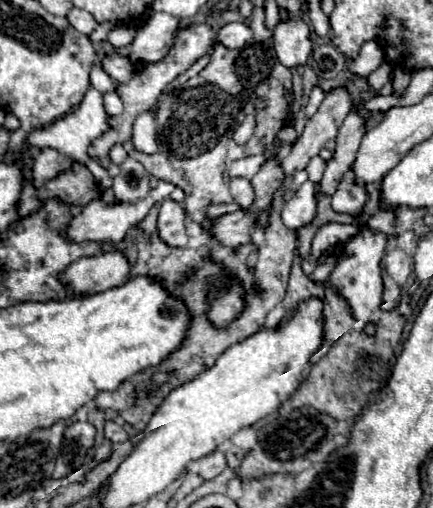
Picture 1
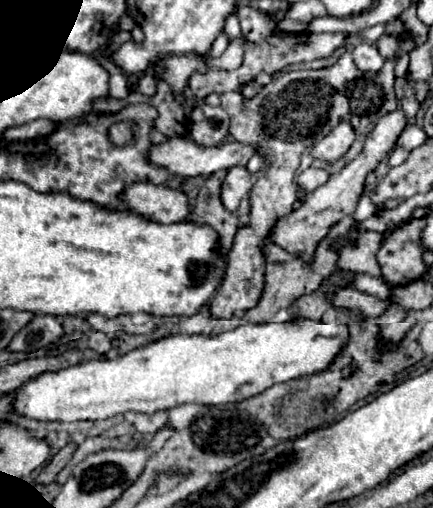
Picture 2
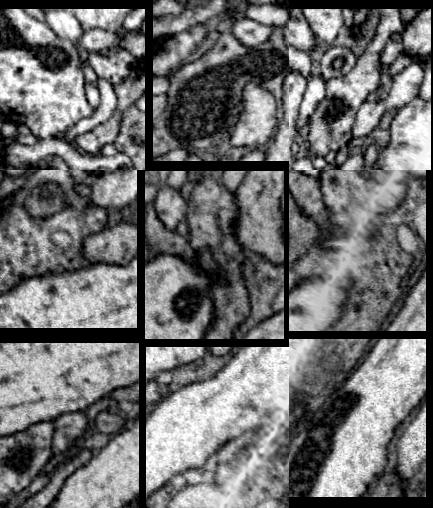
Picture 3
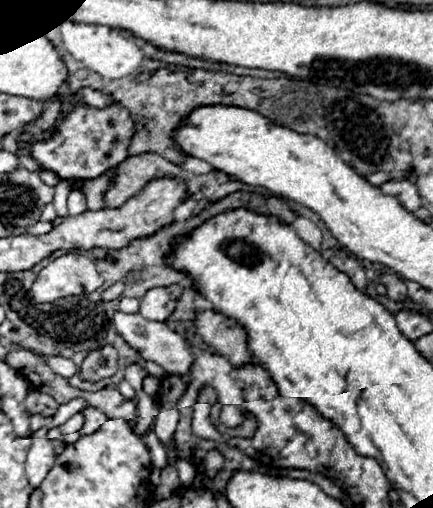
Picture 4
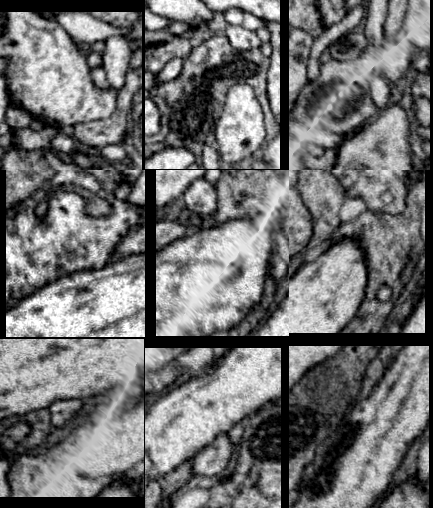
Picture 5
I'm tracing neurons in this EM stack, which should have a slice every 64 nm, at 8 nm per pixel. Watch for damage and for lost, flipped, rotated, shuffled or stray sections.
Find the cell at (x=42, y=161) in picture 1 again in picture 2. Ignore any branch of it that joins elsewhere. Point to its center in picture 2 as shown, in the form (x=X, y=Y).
(x=147, y=85)

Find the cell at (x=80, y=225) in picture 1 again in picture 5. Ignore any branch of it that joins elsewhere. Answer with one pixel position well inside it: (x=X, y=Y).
(x=168, y=176)

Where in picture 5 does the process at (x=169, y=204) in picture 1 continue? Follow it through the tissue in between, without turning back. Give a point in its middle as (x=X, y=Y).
(x=201, y=200)

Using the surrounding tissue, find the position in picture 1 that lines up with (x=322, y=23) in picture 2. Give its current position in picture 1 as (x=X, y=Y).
(x=175, y=30)

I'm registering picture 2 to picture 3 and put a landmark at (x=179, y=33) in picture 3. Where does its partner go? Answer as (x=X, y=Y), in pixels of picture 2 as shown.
(x=315, y=34)

